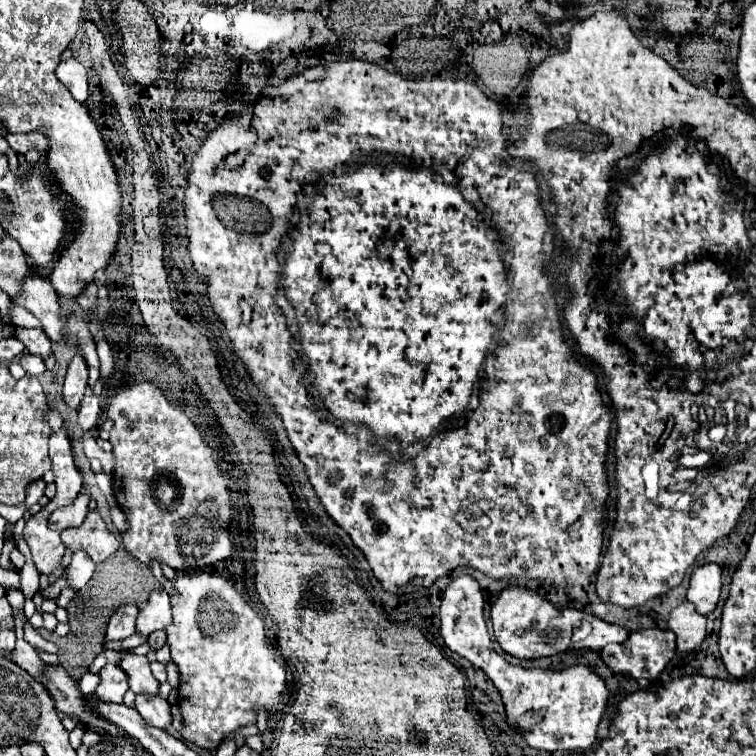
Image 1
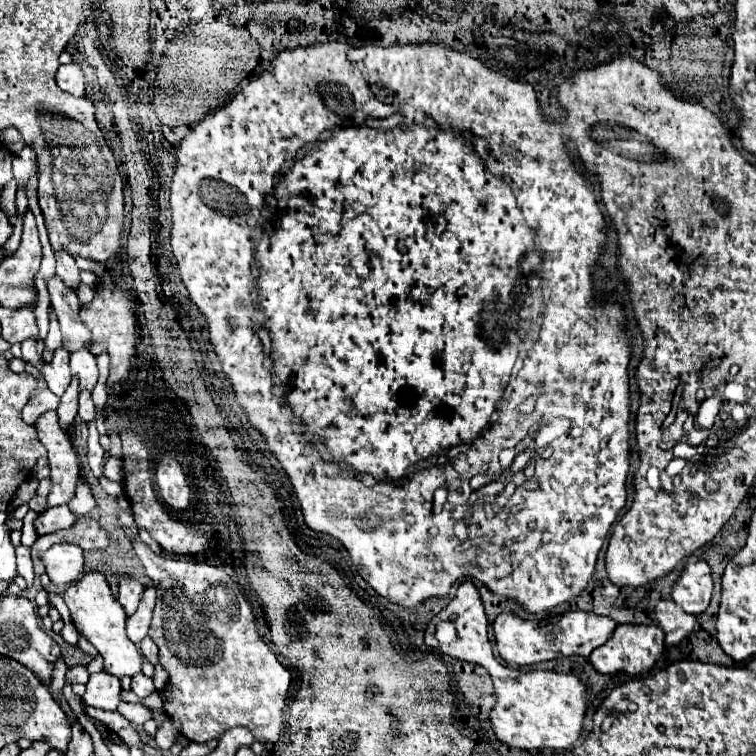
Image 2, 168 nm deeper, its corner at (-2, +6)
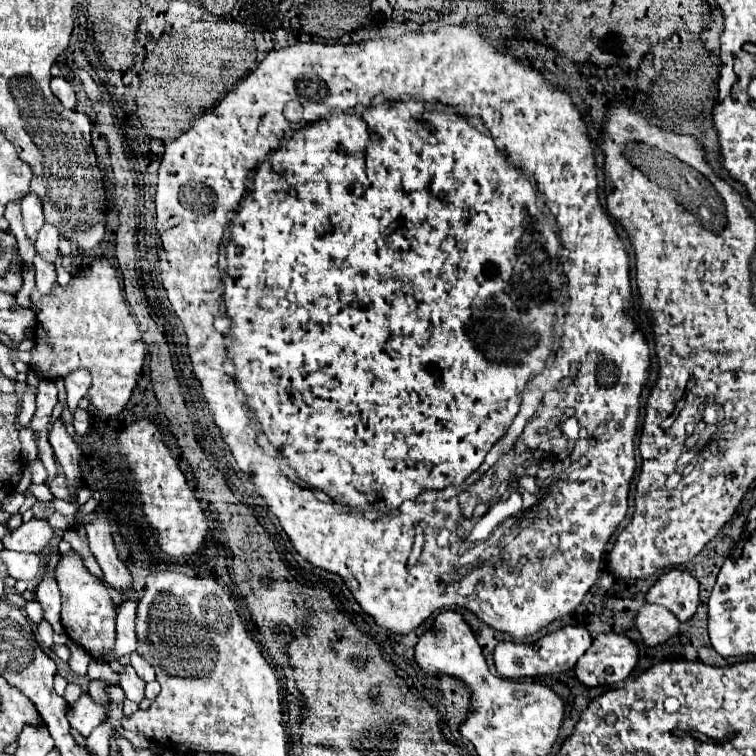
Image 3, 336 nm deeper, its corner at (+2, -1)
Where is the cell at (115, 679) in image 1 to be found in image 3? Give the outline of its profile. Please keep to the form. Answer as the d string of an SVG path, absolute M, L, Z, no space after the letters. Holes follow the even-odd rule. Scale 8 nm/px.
M83 692L79 700L67 710L67 720L83 736L89 736L99 724L107 720L107 706L95 702L89 692Z

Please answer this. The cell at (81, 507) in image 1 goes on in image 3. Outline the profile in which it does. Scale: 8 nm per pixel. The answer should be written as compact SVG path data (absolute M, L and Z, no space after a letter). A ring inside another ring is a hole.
M33 518L29 522L23 522L17 530L7 532L7 536L3 538L3 546L15 552L43 552L45 546L51 544L53 536L55 530L47 520Z

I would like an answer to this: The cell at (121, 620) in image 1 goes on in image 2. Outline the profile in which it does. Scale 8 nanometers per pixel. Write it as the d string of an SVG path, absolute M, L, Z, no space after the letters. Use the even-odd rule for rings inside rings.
M123 575L119 579L119 597L117 599L123 605L123 609L125 609L127 615L133 615L133 611L137 609L141 593L143 593L143 585L139 581L131 579L129 575Z

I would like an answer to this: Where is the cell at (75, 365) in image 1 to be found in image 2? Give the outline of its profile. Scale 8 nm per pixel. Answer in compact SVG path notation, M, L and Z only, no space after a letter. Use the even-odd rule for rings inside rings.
M77 377L71 379L71 385L67 387L65 395L61 397L61 403L57 407L57 415L59 415L59 425L69 433L73 419L77 415L77 397L79 397L79 381Z

